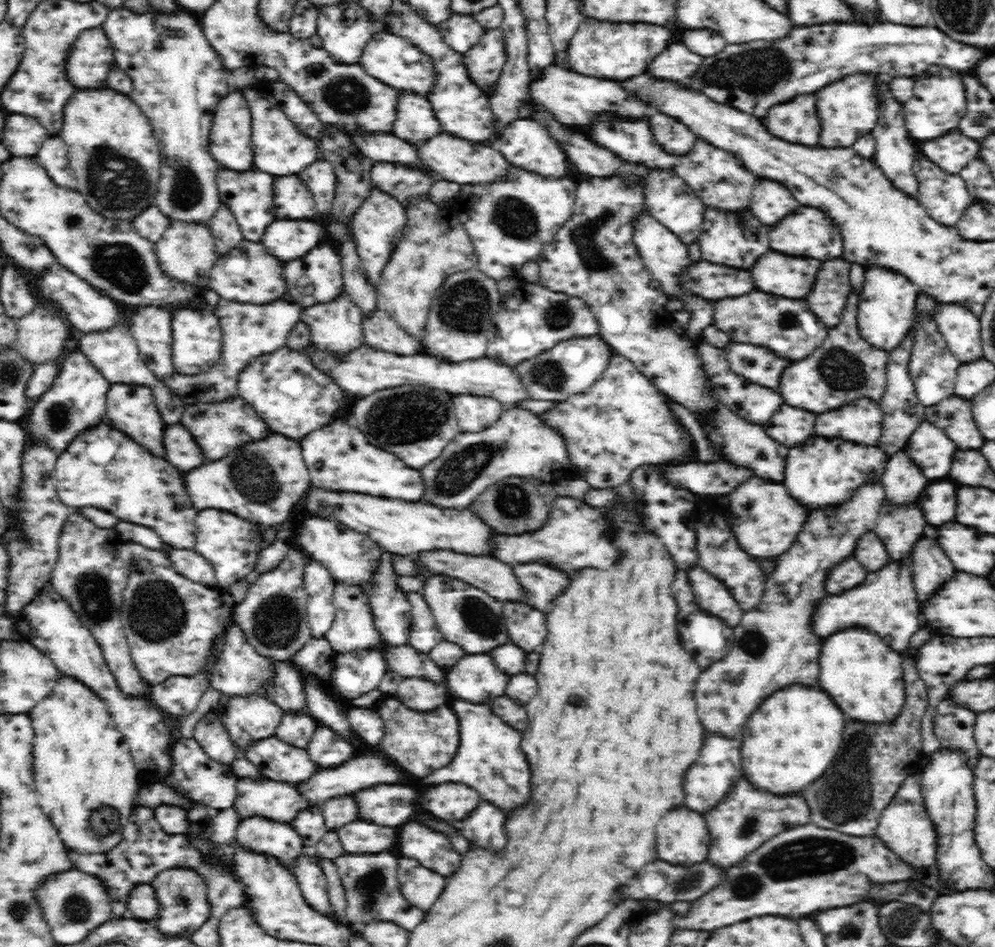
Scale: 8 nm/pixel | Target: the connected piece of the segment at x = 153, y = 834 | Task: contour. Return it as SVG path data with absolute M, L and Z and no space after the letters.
M136 802L131 812L132 822L128 822L124 830L124 842L116 846L108 854L68 854L72 858L72 868L84 871L86 874L98 874L98 877L106 884L110 892L112 914L114 917L122 917L126 912L126 900L134 886L148 884L156 878L159 872L172 867L187 867L199 872L205 865L205 857L196 845L188 842L182 834L166 834L161 824L156 820L154 807L148 807Z

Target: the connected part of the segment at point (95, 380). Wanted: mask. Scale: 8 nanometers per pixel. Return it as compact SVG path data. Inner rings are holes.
M72 352L70 356L61 358L60 374L54 379L48 390L30 404L28 412L27 441L46 439L46 446L61 455L70 442L80 432L84 432L105 422L107 408L107 392L111 382L95 368L81 352Z

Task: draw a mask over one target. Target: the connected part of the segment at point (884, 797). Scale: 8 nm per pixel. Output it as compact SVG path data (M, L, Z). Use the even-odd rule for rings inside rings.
M903 657L902 666L904 706L901 714L891 724L848 722L844 728L844 744L832 760L832 766L828 766L822 778L802 790L816 826L853 837L874 835L880 814L892 802L904 779L921 773L927 686L917 672L916 662Z

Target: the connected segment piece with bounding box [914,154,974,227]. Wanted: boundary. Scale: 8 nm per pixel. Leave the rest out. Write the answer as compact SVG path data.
M920 154L914 163L915 175L919 182L919 203L933 219L936 219L936 222L954 227L969 205L974 204L974 198L969 194L966 181L959 174L945 173L938 165L928 162L928 159Z

